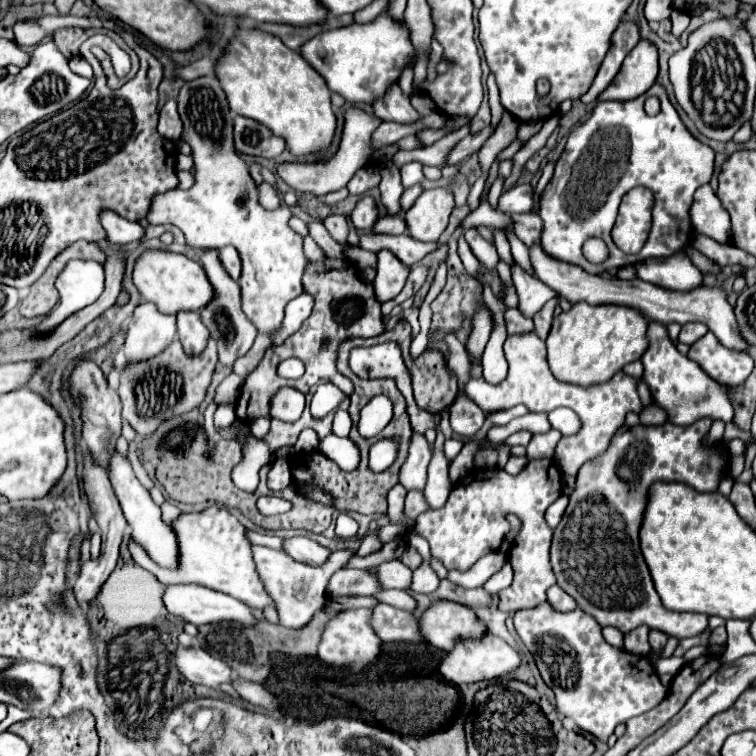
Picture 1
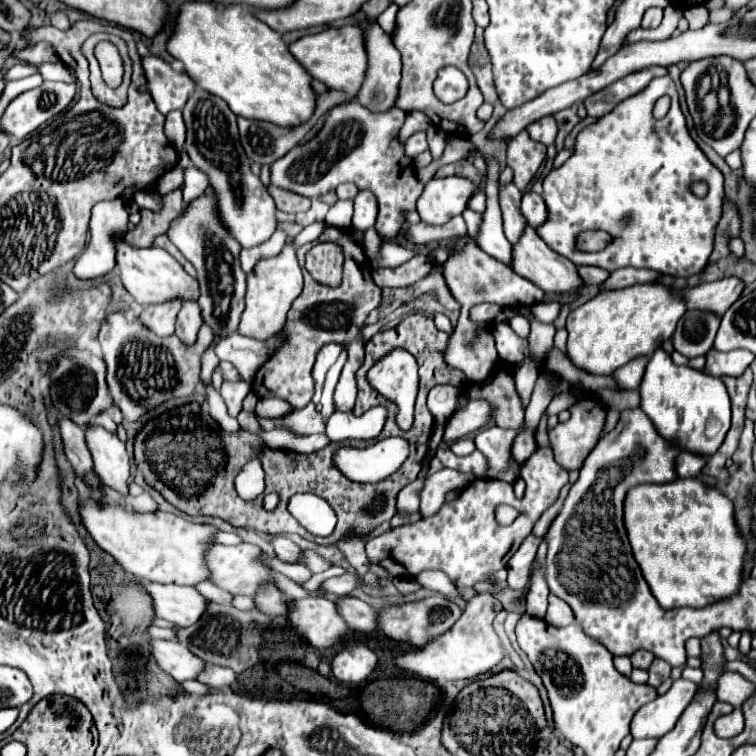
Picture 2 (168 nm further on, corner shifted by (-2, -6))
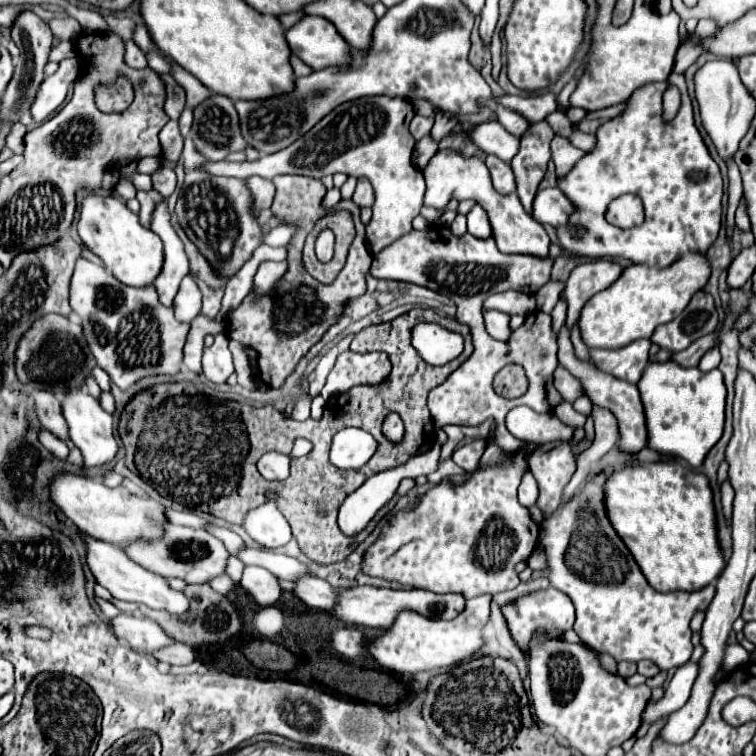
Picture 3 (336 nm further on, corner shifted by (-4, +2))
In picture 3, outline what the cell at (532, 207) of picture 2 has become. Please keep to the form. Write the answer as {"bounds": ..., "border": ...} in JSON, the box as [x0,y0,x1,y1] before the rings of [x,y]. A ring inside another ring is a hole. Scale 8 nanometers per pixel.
{"bounds":[532,188,572,226],"border":[[[544,188],[538,190],[532,206],[532,216],[540,224],[550,226],[564,226],[568,216],[572,214],[572,204],[558,188]]]}

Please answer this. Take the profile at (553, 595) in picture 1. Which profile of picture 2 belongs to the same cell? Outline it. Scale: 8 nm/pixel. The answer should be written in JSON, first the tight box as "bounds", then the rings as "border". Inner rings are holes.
{"bounds":[546,594,574,628],"border":[[[554,594],[548,596],[548,614],[546,614],[546,622],[550,626],[556,626],[556,628],[562,628],[562,626],[568,626],[574,622],[574,612],[570,610],[570,606],[556,598]]]}

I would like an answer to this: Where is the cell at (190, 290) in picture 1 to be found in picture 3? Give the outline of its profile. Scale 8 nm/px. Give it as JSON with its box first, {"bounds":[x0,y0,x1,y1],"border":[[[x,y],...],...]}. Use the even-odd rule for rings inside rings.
{"bounds":[78,194,164,286],"border":[[[88,194],[80,206],[80,220],[78,220],[78,234],[88,250],[98,254],[106,270],[116,276],[122,284],[128,286],[150,286],[154,284],[156,276],[164,266],[164,252],[162,242],[156,238],[152,230],[146,230],[138,222],[138,214],[132,214],[128,206],[114,196],[104,194]]]}

